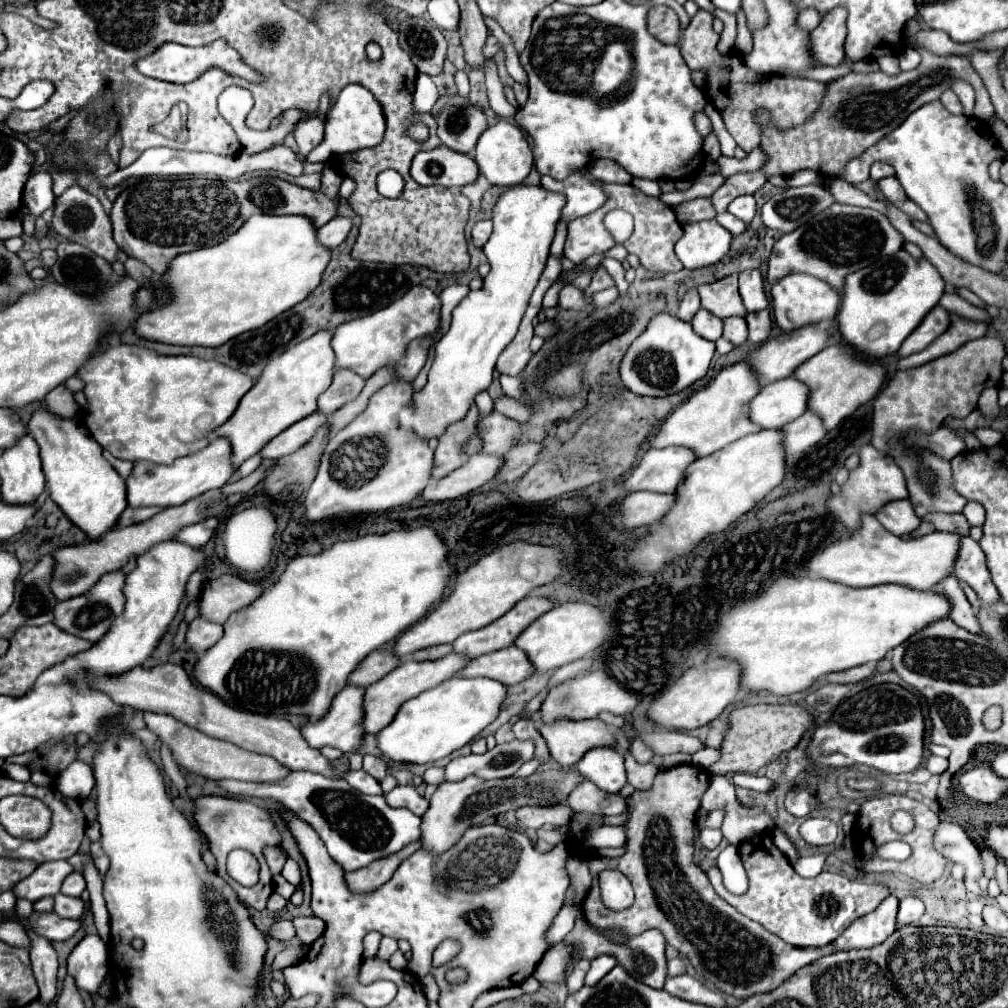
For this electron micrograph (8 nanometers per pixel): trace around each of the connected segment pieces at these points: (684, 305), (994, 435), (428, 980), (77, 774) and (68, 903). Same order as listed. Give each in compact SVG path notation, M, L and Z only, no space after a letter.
M692 288L686 292L684 300L680 302L680 310L678 310L678 318L684 320L684 322L690 322L694 312L700 310L700 296L698 296L698 290Z
M974 428L970 430L970 434L974 434L982 444L998 444L1004 436L992 428Z
M424 976L422 980L422 988L424 988L424 994L426 994L426 998L428 998L428 1002L438 1002L438 994L440 994L440 990L438 990L438 986L436 986L436 981L432 976Z
M72 762L66 770L60 772L56 786L60 788L60 792L64 796L70 798L78 798L78 800L86 800L94 788L94 774L92 768L84 762Z
M56 894L56 902L54 902L54 912L60 918L82 918L84 914L84 902L80 898L72 898L72 896L64 896L64 894Z

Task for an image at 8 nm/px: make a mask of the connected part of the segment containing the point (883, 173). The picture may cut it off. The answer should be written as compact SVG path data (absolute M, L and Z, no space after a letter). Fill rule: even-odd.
M876 162L876 164L872 164L872 168L870 168L870 178L872 178L874 182L878 182L878 180L882 180L882 178L886 178L886 176L894 176L894 168L892 168L890 164L886 164L886 162Z

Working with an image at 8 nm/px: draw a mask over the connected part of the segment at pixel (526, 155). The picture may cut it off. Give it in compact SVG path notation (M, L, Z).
M500 120L492 126L488 126L482 136L478 138L478 144L474 148L474 160L480 168L480 172L486 176L486 180L490 184L496 186L516 186L522 184L524 178L530 174L532 170L532 150L526 142L526 136L522 132L522 128L518 128L514 122L510 120Z

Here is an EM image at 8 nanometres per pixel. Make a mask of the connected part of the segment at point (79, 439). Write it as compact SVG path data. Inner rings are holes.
M46 410L34 412L28 430L40 446L46 486L58 508L72 520L72 524L78 524L88 540L98 540L102 534L110 532L128 506L126 482L106 462L100 444L88 438L88 432L76 420L62 420Z

